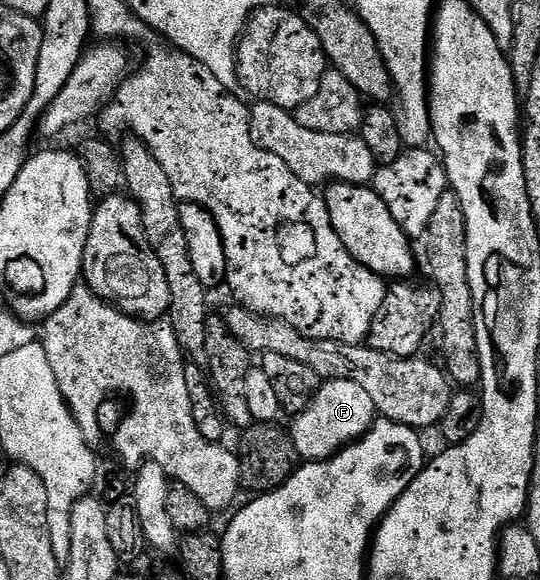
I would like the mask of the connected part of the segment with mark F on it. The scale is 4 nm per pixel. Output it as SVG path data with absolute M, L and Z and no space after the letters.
M338 378L322 381L309 407L292 419L291 435L299 458L305 462L324 462L332 458L344 446L362 438L377 417L371 396L367 396L367 391L359 388L359 384Z

